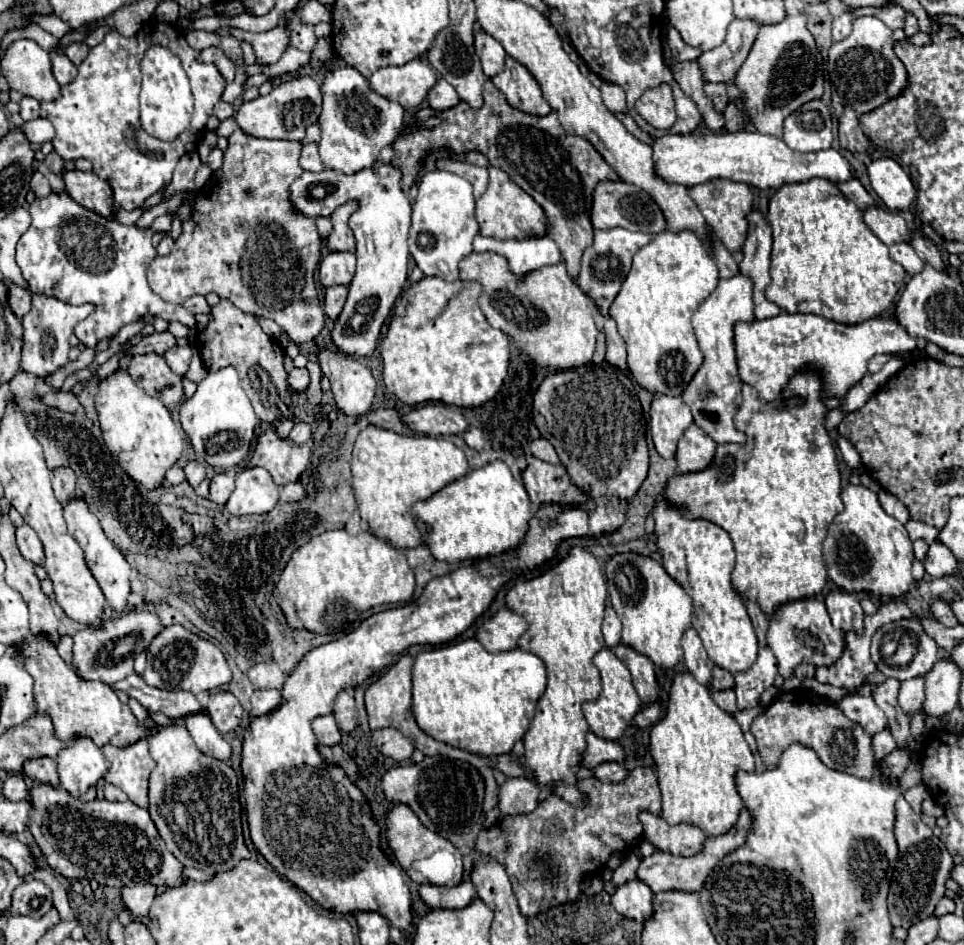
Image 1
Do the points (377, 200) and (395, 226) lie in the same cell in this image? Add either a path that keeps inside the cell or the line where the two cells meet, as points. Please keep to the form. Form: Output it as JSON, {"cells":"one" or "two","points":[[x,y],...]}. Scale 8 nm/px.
{"cells":"one","points":[[384,214]]}

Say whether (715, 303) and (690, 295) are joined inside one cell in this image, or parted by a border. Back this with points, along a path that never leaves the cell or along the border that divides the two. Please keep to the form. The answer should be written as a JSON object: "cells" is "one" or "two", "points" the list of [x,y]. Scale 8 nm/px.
{"cells":"two","points":[[691,379],[693,379],[704,361],[703,353],[701,353],[697,338],[695,337],[692,316],[700,307],[700,304],[715,291],[720,279]]}

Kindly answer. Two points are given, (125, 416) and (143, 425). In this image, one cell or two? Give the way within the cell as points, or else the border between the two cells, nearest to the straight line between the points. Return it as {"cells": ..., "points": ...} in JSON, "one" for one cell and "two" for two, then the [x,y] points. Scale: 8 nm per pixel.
{"cells":"one","points":[[134,425]]}

